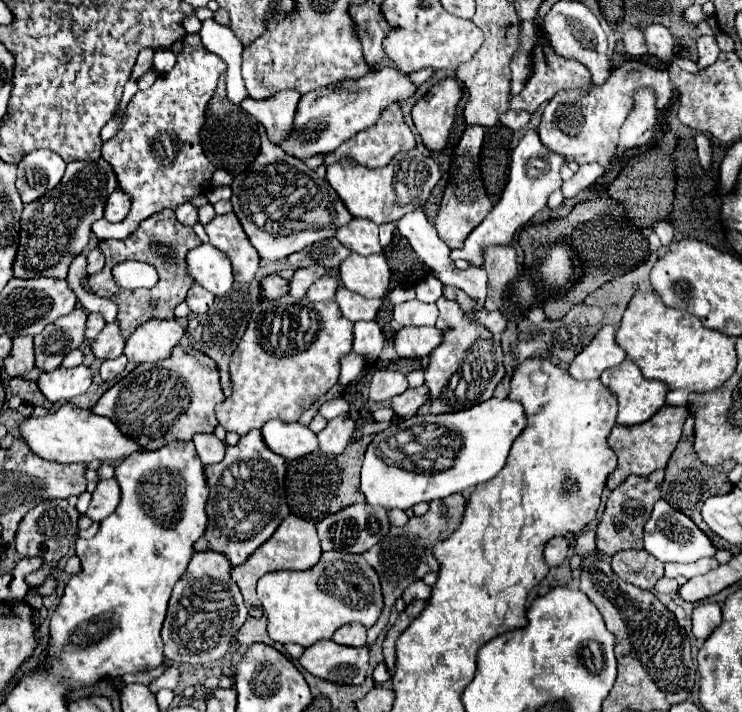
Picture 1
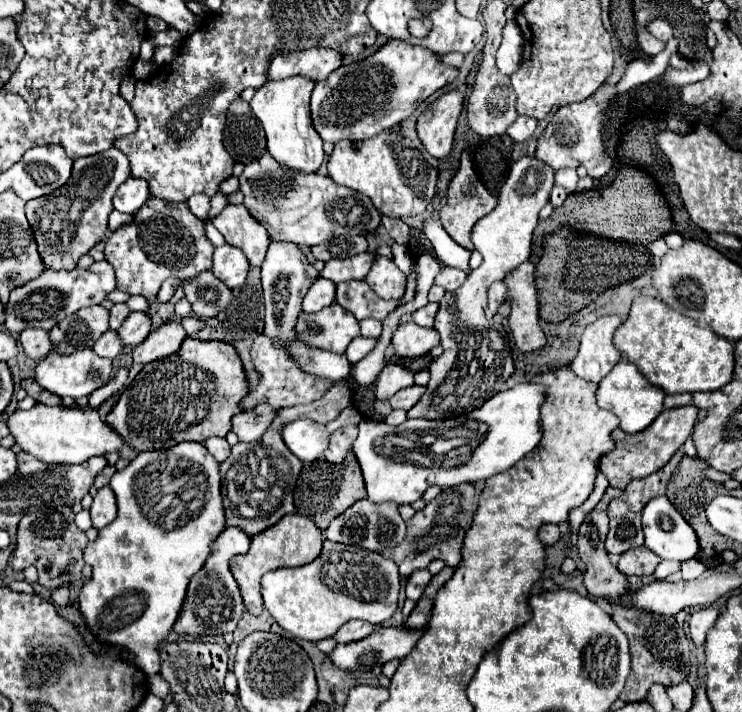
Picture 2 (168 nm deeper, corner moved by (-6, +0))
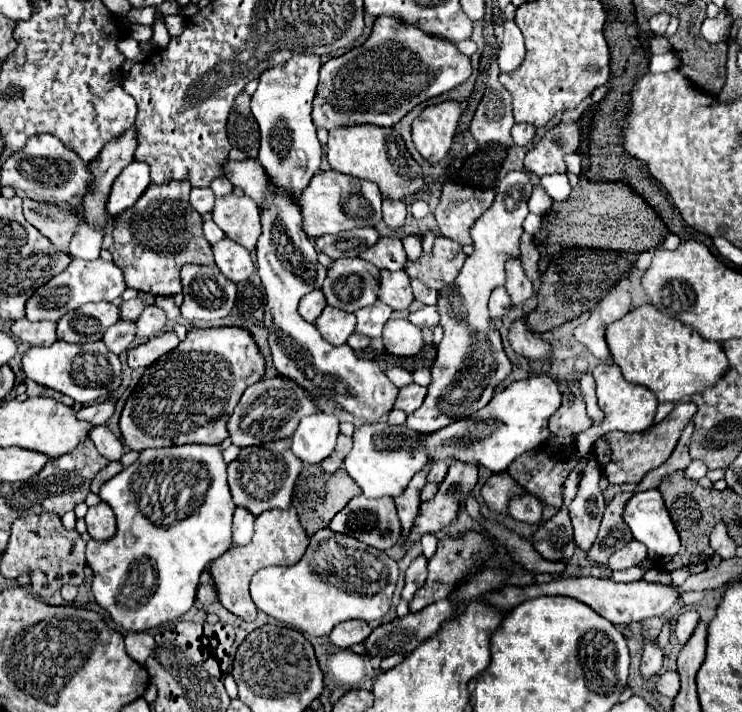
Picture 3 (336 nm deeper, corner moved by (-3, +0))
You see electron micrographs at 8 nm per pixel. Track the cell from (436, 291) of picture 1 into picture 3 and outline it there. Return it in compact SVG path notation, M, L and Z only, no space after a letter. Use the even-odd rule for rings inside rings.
M411 280L411 288L413 288L415 300L419 300L421 304L435 304L437 302L437 292L431 290L431 288L427 288L419 280Z

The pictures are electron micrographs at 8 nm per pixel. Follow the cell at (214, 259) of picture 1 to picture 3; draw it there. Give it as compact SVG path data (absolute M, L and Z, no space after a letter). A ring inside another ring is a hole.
M223 238L221 242L213 244L213 254L215 254L215 264L231 282L243 282L251 276L253 272L251 254L237 242Z

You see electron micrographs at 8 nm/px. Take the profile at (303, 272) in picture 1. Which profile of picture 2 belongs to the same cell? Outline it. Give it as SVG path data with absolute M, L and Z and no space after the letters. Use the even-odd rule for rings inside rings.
M380 246L374 252L364 252L364 254L356 254L352 258L344 258L344 260L330 260L326 262L324 270L320 272L320 276L332 280L334 284L338 282L346 282L346 280L354 280L354 278L364 278L368 274L368 268L372 266L374 256L384 256L394 260L390 246Z

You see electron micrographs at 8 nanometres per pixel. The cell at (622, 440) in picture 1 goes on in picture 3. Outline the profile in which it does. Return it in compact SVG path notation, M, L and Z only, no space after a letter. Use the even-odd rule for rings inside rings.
M679 402L665 420L661 420L659 424L653 424L645 432L639 432L639 434L607 432L601 438L597 438L593 444L593 452L595 452L595 458L599 462L601 474L609 480L609 484L639 484L641 478L649 470L661 466L671 456L683 428L689 424L695 410L697 408L693 402Z

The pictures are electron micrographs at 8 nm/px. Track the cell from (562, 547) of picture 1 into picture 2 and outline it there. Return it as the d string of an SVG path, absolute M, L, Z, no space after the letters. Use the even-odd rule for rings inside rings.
M544 524L542 528L540 528L540 532L538 532L538 536L540 536L540 542L542 544L554 544L558 538L560 538L560 530L558 530L558 526L556 524Z

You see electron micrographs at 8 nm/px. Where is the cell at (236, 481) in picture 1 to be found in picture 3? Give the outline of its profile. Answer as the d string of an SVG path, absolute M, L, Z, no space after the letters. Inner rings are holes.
M285 438L273 440L265 446L243 448L239 456L227 466L227 480L235 506L249 510L253 516L259 516L261 512L273 508L287 510L291 506L291 494L301 466L303 462L297 460L297 456L293 456Z

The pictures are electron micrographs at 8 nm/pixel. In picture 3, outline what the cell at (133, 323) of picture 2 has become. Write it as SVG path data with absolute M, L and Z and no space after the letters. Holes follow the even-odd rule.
M147 306L143 314L135 320L135 328L137 328L135 332L137 336L143 336L143 338L153 338L161 334L165 326L167 326L167 318L163 310L159 310L157 306Z

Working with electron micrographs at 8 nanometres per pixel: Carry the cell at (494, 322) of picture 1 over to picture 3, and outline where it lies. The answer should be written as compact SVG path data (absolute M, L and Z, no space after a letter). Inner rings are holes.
M509 260L509 264L507 264L507 282L505 282L505 288L507 288L509 296L511 296L511 304L513 304L513 306L519 306L521 302L529 300L529 298L535 294L535 292L533 292L533 284L525 278L519 260Z

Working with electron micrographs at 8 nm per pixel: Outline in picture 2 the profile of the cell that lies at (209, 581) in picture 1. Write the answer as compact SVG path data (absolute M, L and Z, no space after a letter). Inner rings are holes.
M226 528L212 544L210 548L210 556L204 564L204 568L194 574L190 586L188 586L188 594L182 606L182 614L178 616L174 630L178 634L192 634L192 636L222 636L224 632L234 632L242 612L244 612L244 604L242 604L242 596L238 590L236 580L232 578L232 572L228 572L228 562L232 556L236 554L246 554L250 548L250 538L242 528Z

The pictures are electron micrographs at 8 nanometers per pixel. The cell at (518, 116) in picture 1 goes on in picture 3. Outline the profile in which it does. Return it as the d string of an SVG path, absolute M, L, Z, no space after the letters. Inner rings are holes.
M515 124L511 130L511 136L517 146L527 146L535 136L535 128L531 124Z

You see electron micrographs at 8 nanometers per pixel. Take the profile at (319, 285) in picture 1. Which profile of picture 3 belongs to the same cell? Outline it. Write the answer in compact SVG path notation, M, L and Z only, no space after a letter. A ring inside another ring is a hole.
M313 290L309 292L301 302L299 302L299 314L307 320L307 322L313 322L321 312L323 308L327 306L327 300L323 296L321 290Z

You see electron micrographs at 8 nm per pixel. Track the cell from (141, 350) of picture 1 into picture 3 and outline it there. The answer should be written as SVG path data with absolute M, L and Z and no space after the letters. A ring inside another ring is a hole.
M167 330L135 348L131 348L127 352L127 364L129 368L145 368L149 364L153 364L157 358L161 358L163 354L175 350L179 344L179 338L173 330Z

